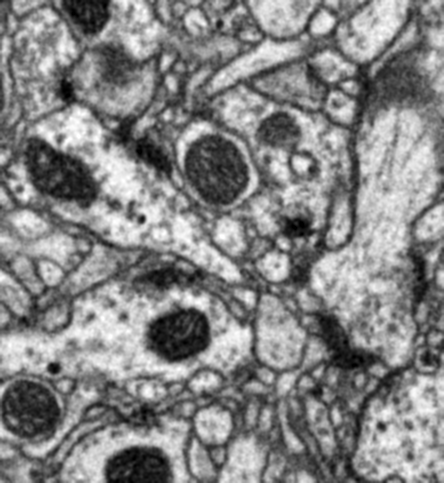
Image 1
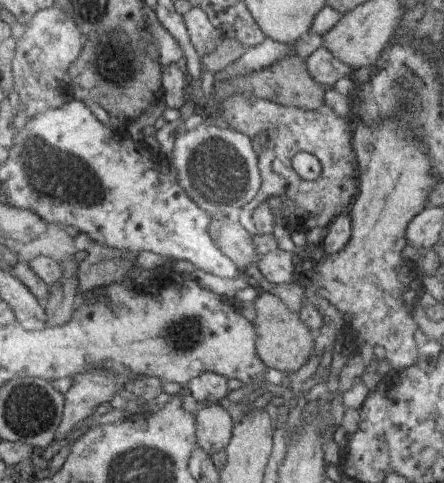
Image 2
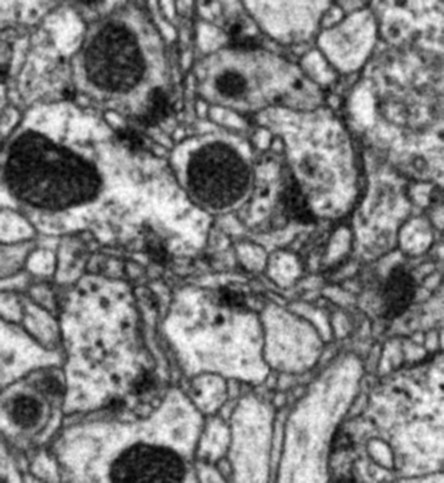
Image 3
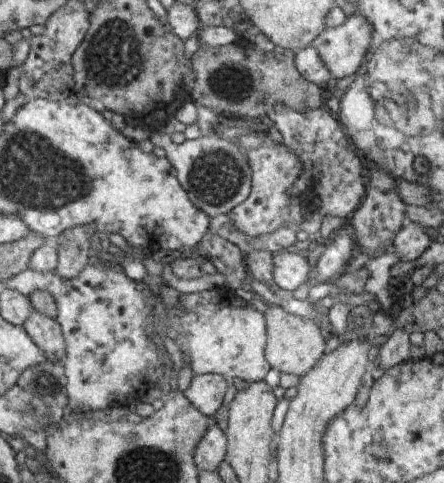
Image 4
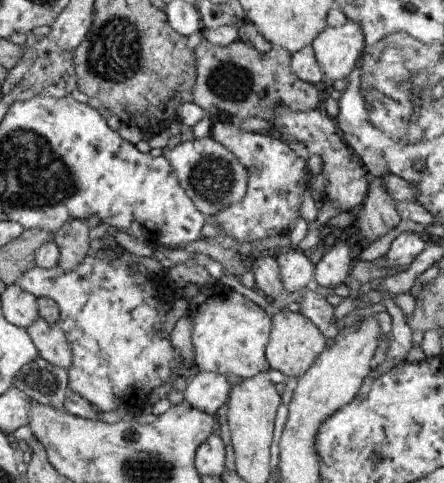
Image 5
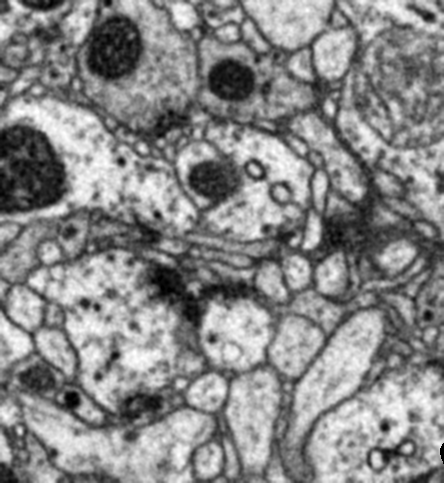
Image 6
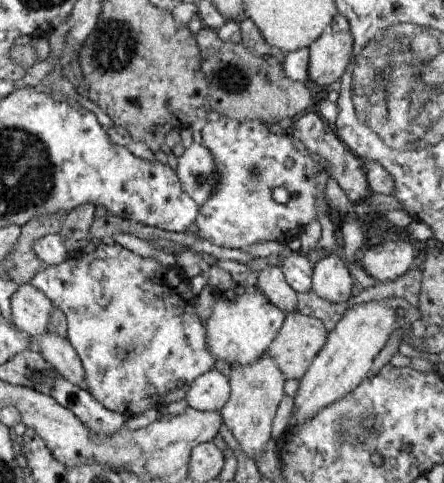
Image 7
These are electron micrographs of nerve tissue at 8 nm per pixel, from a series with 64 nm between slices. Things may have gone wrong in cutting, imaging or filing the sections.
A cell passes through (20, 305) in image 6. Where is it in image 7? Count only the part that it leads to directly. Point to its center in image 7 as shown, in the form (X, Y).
(31, 311)

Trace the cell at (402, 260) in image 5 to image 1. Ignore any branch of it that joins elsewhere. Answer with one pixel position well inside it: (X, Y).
(440, 220)

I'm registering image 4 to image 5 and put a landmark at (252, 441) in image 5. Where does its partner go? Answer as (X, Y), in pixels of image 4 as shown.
(252, 441)

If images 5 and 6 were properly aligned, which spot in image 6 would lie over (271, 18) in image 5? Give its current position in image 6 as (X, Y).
(271, 18)

